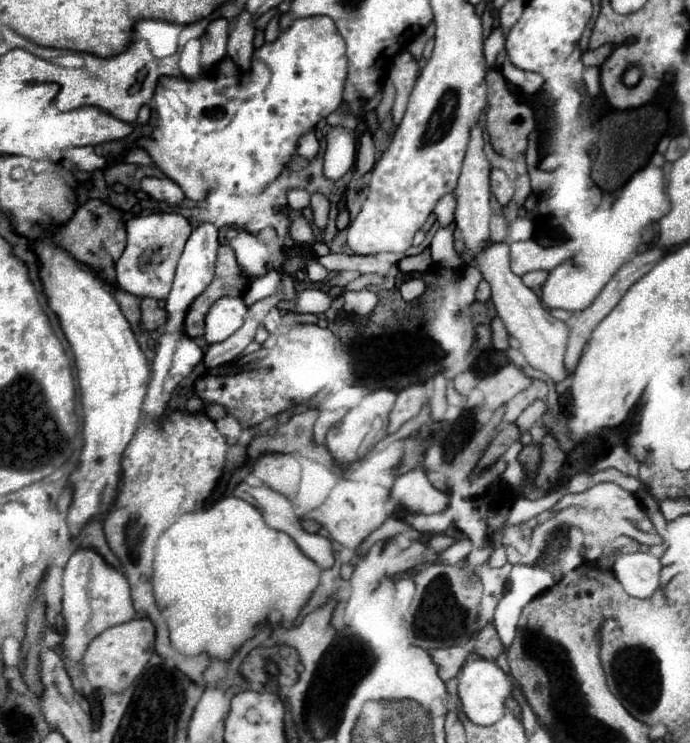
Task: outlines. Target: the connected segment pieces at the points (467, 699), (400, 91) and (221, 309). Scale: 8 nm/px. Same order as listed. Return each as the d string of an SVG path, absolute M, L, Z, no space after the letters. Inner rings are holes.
M469 659L459 673L459 699L463 705L463 713L473 721L475 725L493 725L497 723L503 713L507 711L505 701L513 699L513 687L517 687L517 681L513 675L503 673L503 669L489 659Z
M401 51L395 57L395 63L389 71L389 79L397 87L397 97L395 97L395 105L393 105L393 123L395 125L401 123L401 117L405 113L405 107L407 107L407 99L409 99L409 93L415 85L417 75L419 75L417 59L409 51Z
M221 297L213 303L205 317L205 339L207 343L225 341L243 325L243 315L247 307L243 297Z

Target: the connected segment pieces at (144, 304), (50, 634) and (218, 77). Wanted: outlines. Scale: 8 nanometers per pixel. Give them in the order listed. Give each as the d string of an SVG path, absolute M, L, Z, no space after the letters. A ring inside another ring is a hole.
M141 299L141 315L141 327L147 331L165 323L165 309L161 309L155 299Z
M79 547L67 561L65 569L63 569L63 601L61 601L61 615L63 615L63 629L57 631L47 631L45 633L45 645L47 647L61 647L63 655L67 661L79 665L83 659L83 653L87 649L87 645L99 635L103 633L103 629L109 629L111 625L121 625L127 623L131 619L135 619L135 609L133 609L133 601L131 601L131 591L129 591L129 583L125 579L125 575L115 569L113 565L109 565L95 549L83 549Z
M327 15L301 17L295 19L287 29L281 29L273 43L263 43L253 51L249 71L241 71L231 57L225 57L197 81L187 77L159 77L151 101L157 123L150 137L159 143L161 153L169 157L171 165L177 167L173 169L175 175L177 171L185 171L207 191L203 201L194 201L196 207L202 208L203 215L185 216L192 227L204 222L214 224L225 213L231 213L231 207L237 209L239 219L247 219L249 211L253 219L255 197L291 163L299 137L311 131L321 119L331 115L343 103L345 79L345 41L335 29L335 21L331 21Z

